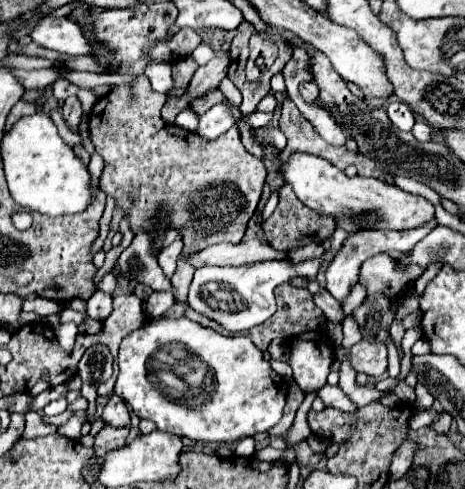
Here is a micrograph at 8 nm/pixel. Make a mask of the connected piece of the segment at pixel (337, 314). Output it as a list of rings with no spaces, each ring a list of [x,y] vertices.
[[[320,291],[320,293],[316,293],[316,295],[312,295],[312,299],[314,299],[314,303],[324,311],[324,315],[326,315],[326,319],[328,321],[334,321],[334,323],[342,323],[342,319],[344,319],[344,315],[342,315],[342,309],[340,309],[340,303],[328,293],[328,291]]]

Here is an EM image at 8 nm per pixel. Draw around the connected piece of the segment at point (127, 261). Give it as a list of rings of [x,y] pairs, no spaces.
[[[136,231],[132,245],[118,257],[120,277],[144,283],[154,291],[174,291],[158,265],[158,255],[152,255],[152,237],[146,231]]]

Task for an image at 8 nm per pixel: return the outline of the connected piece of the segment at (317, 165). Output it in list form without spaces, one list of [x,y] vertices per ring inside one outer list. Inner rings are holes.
[[[276,149],[272,153],[272,161],[284,183],[294,189],[304,205],[320,215],[332,215],[336,219],[336,227],[344,229],[348,235],[366,229],[414,229],[434,217],[434,205],[428,199],[406,193],[376,177],[346,177],[338,167],[316,155],[292,151],[284,161],[282,151]]]

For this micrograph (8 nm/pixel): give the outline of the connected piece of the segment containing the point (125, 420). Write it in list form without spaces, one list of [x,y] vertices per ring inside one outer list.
[[[112,395],[110,401],[108,401],[108,405],[104,407],[102,419],[104,419],[106,425],[116,427],[116,429],[128,427],[130,425],[130,413],[126,409],[126,403],[118,395]]]

